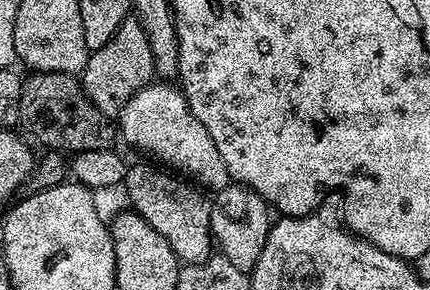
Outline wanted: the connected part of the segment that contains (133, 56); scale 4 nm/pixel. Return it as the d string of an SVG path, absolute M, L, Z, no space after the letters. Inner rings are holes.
M129 16L121 24L121 28L117 28L109 44L88 53L81 83L87 99L98 108L100 113L104 116L115 116L137 91L150 86L155 77L149 36L145 36L145 28L138 17Z

